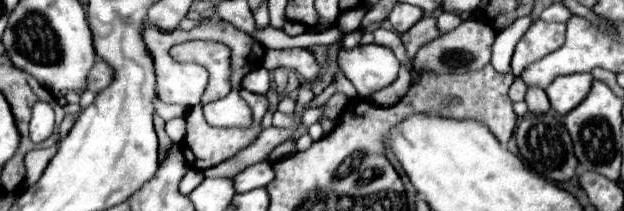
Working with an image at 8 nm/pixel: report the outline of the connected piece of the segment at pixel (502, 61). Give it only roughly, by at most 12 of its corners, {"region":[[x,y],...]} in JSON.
{"region":[[530,16],[518,18],[498,32],[492,46],[492,66],[510,72],[516,42],[532,24]]}

